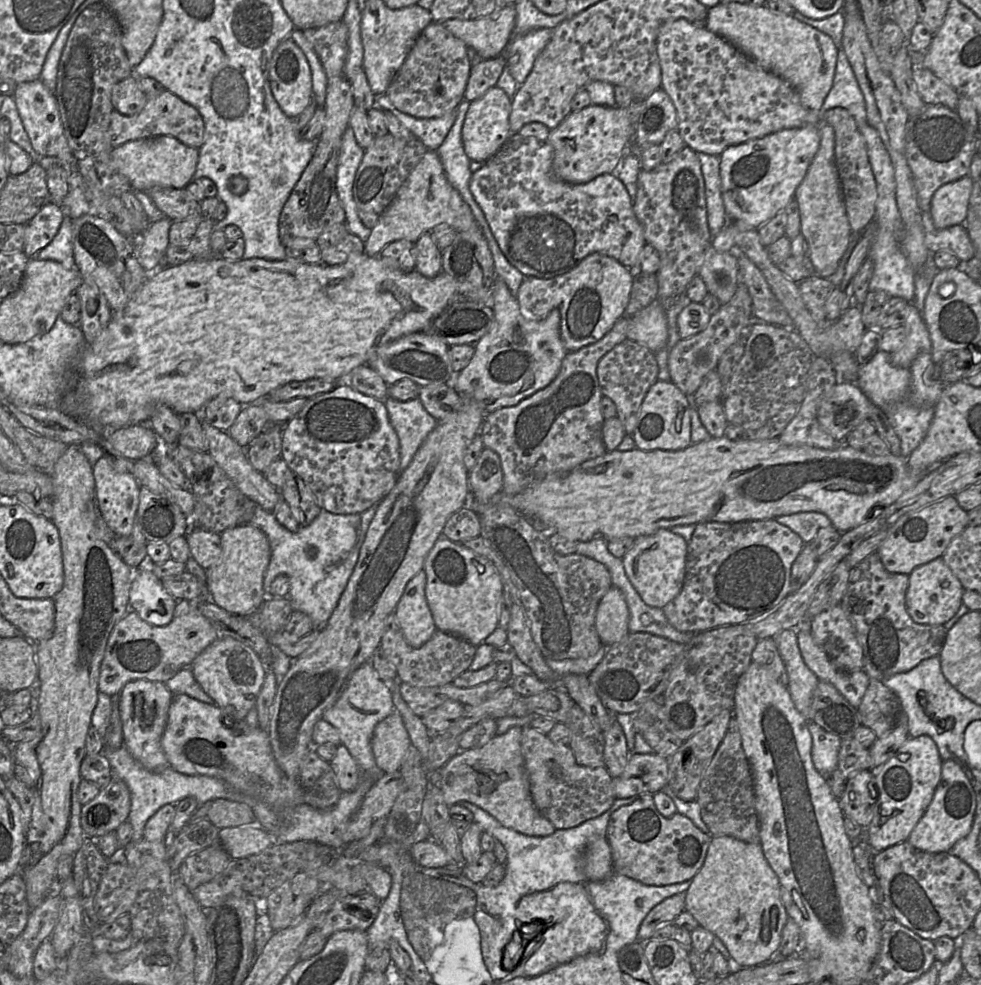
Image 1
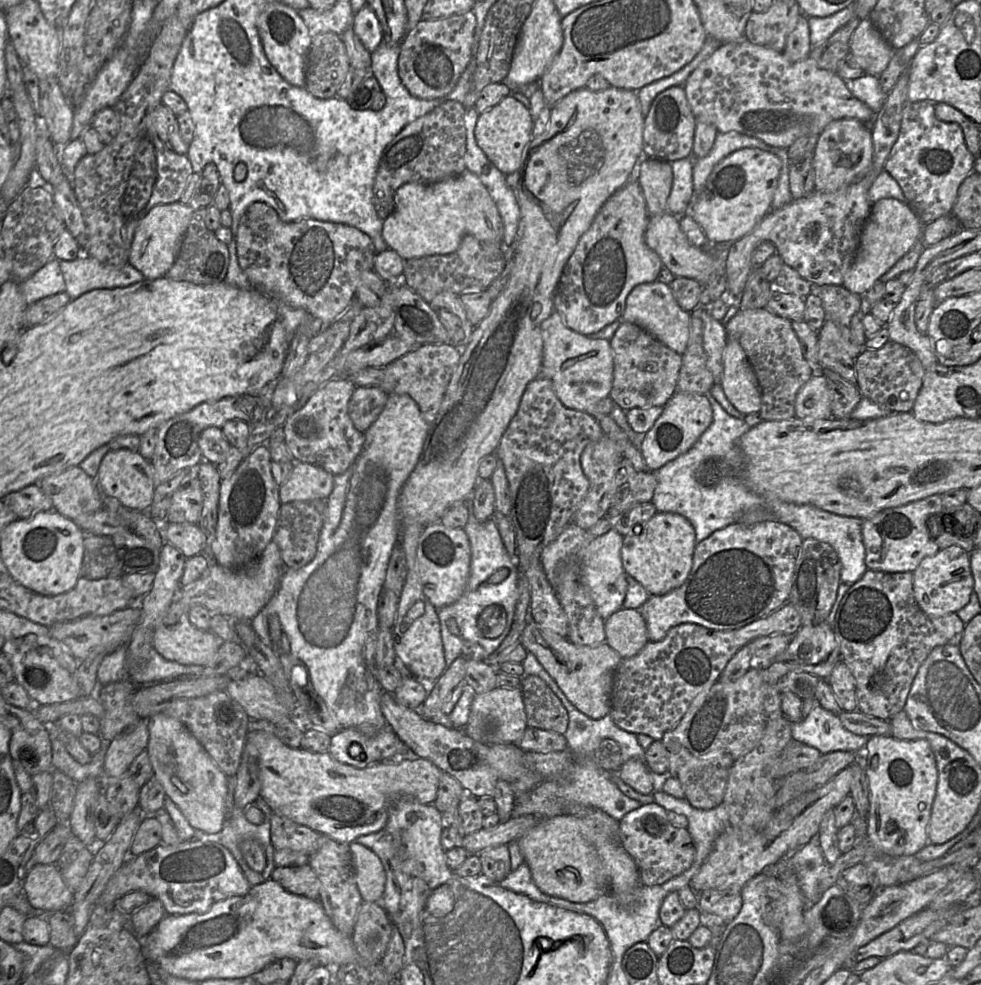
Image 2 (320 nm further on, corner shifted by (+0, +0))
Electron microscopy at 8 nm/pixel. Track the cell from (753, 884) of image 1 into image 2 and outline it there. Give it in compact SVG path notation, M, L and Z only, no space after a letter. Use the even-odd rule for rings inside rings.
M871 736L865 746L867 752L866 775L870 791L870 811L867 817L867 840L855 843L854 847L842 853L835 863L822 873L819 882L820 896L836 885L841 873L848 867L864 863L869 847L889 856L914 856L928 844L928 824L938 785L938 770L930 743L925 739L906 741L891 736Z

